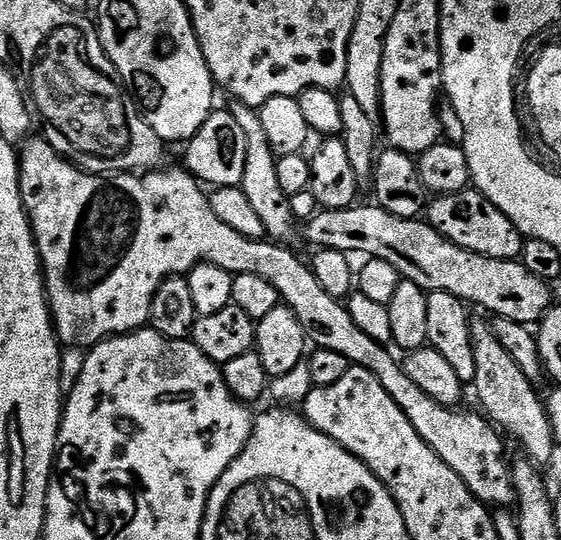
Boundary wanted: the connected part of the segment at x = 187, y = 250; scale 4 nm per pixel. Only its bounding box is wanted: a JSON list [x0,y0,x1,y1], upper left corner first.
[19,137,514,509]

